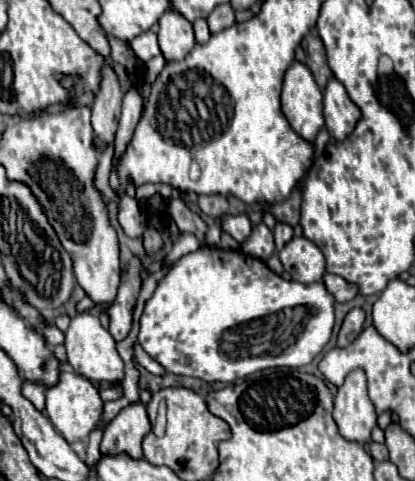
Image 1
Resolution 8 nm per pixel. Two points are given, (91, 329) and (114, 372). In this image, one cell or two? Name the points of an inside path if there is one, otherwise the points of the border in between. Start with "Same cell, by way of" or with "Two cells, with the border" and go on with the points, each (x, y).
Same cell, by way of (93, 352), (110, 376)

